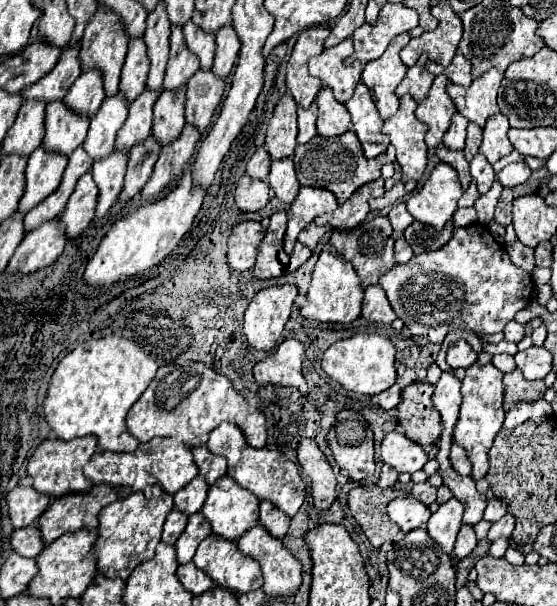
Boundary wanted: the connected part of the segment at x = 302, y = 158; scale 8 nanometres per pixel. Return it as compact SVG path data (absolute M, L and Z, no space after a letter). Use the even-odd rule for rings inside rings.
M344 132L344 134L334 136L334 138L314 136L308 144L302 144L302 146L298 144L296 154L294 154L296 176L298 176L300 186L326 188L336 196L338 204L344 204L366 182L378 180L380 178L380 168L386 162L394 162L392 146L384 154L380 154L376 158L366 158L354 132Z

